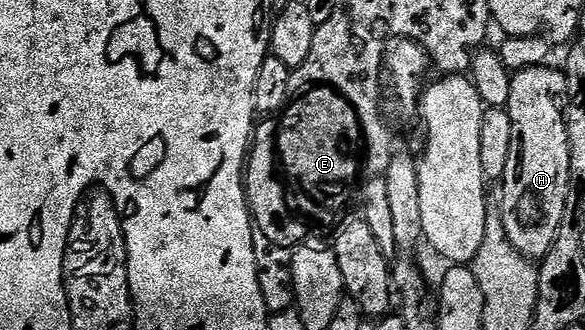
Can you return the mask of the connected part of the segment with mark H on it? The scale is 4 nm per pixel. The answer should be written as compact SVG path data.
M550 65L516 70L506 110L513 121L513 145L501 180L501 218L507 240L526 259L541 261L551 252L569 201L569 133L565 114L567 76Z

